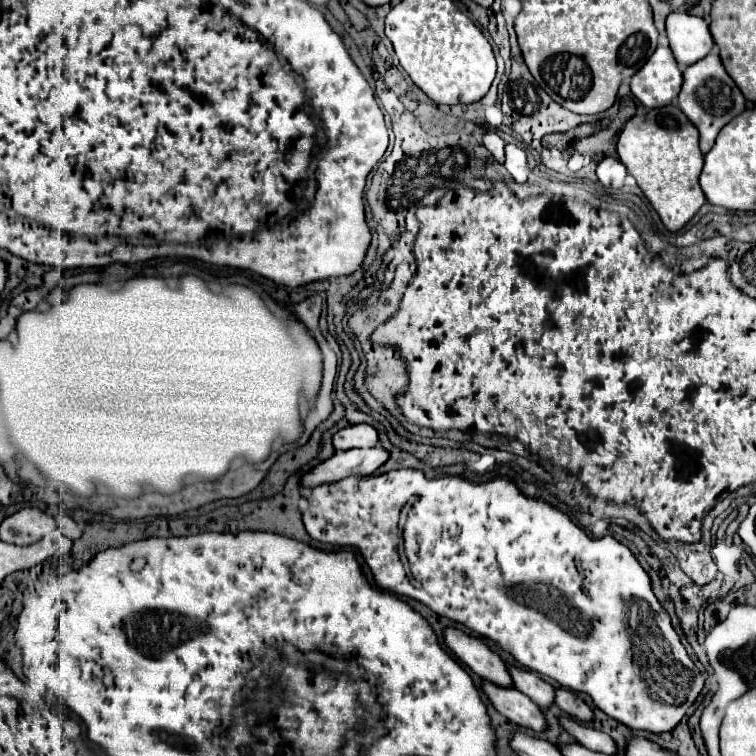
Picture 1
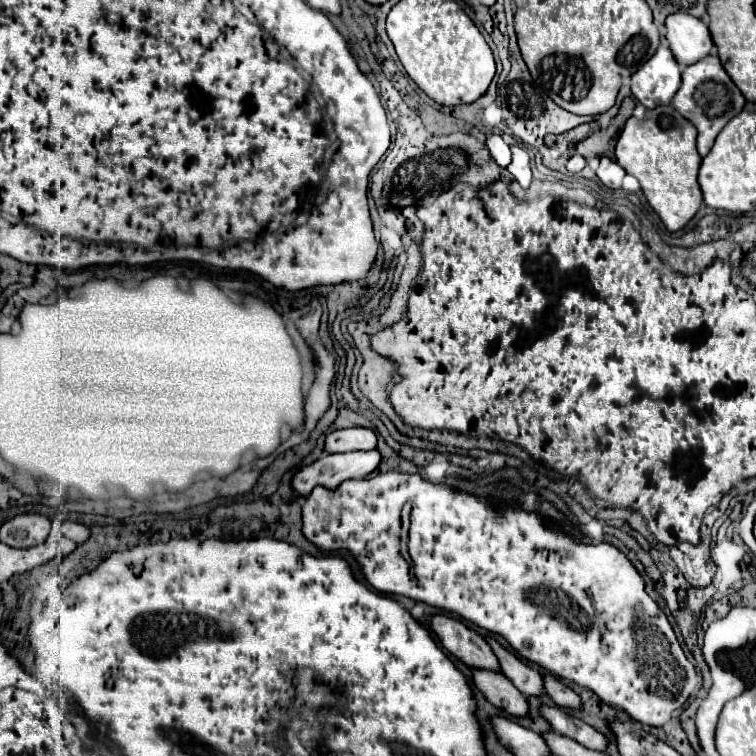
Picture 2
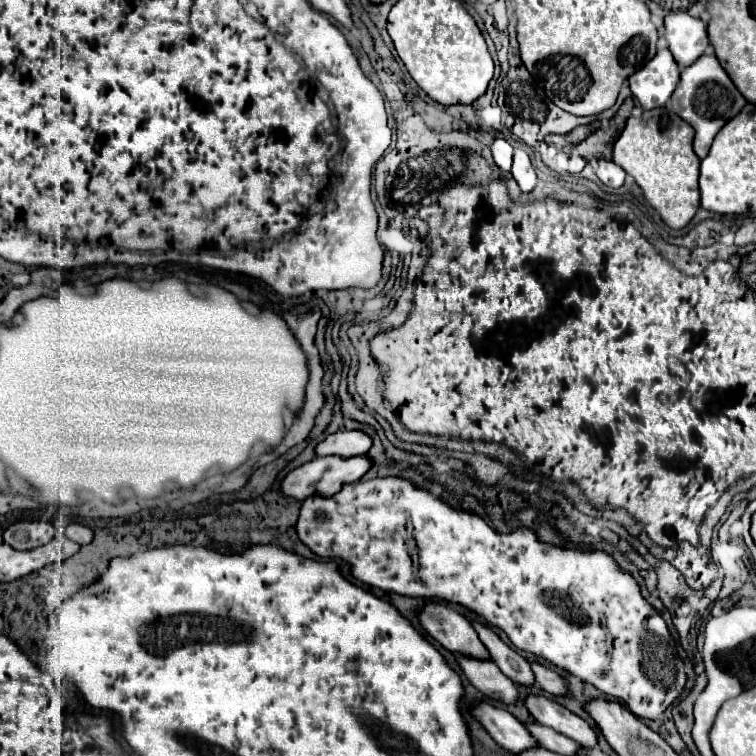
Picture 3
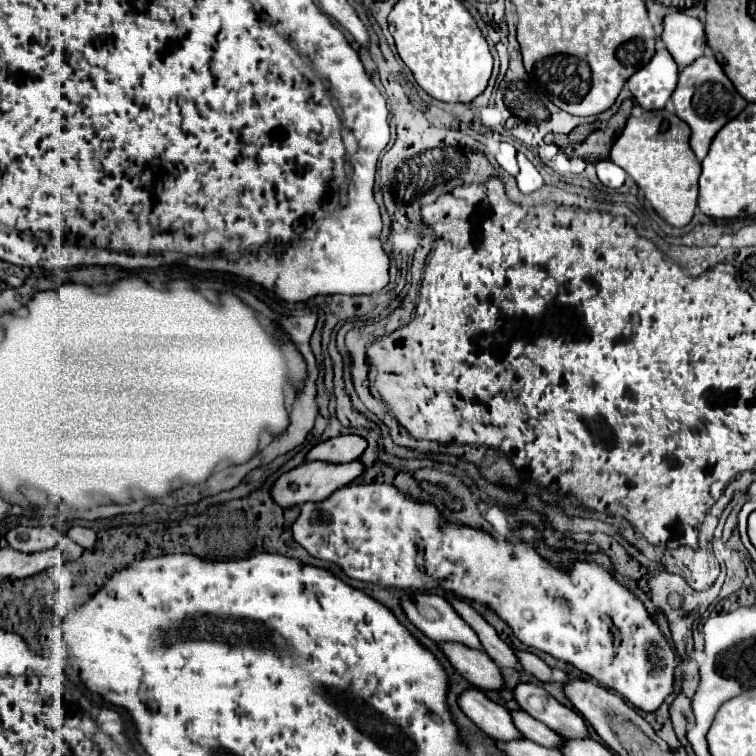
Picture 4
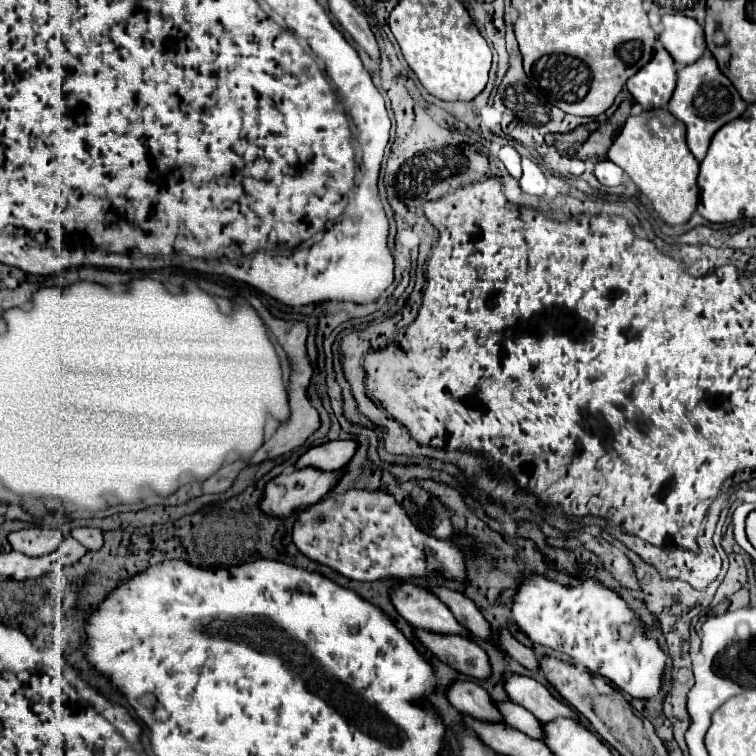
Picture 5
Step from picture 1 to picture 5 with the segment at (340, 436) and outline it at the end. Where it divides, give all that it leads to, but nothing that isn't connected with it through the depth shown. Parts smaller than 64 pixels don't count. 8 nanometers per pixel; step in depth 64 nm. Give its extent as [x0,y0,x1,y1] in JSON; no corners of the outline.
[294,440,356,470]

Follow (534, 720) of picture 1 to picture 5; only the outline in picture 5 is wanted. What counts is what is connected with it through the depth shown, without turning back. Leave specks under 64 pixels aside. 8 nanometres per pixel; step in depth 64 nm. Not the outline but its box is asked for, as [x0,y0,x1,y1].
[414,630,490,678]

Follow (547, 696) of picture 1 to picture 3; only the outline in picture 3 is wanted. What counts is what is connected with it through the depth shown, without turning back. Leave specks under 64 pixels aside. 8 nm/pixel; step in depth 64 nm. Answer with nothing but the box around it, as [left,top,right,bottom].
[472,622,534,686]

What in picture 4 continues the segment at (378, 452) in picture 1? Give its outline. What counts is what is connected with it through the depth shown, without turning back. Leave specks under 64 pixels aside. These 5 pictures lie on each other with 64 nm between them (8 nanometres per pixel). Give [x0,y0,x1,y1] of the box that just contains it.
[270,462,362,508]

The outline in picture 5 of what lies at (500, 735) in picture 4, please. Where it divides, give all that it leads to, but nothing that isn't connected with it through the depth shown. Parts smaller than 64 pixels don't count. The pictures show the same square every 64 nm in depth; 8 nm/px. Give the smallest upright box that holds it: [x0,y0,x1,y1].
[446,680,502,722]

